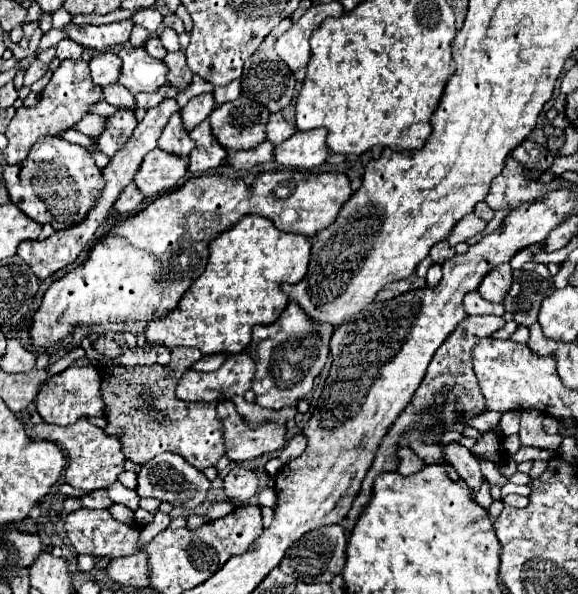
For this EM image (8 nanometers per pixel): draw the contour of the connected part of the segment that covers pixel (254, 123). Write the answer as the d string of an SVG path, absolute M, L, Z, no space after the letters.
M240 97L218 105L210 115L210 125L224 149L254 149L266 139L264 125L268 123L268 117L270 111L264 109L264 105L248 97Z

